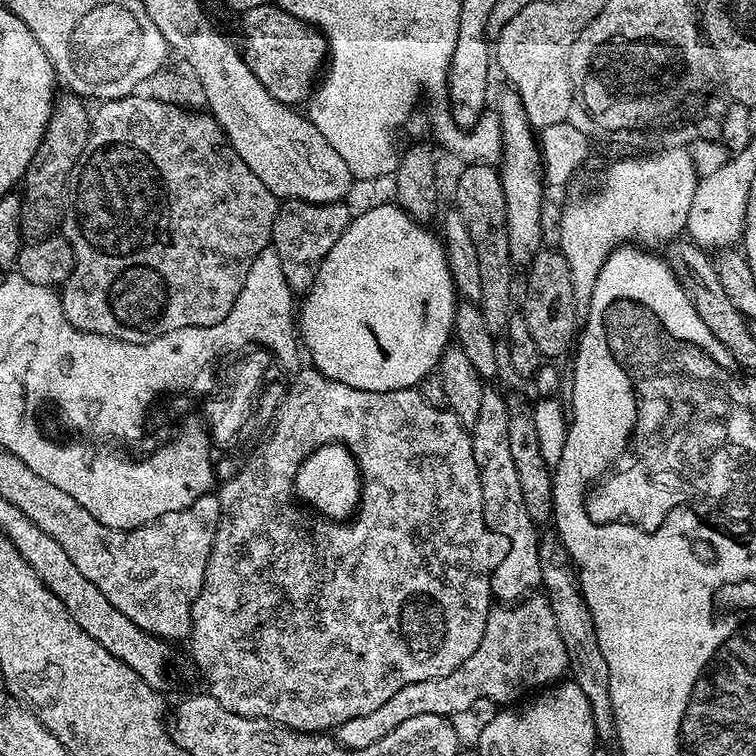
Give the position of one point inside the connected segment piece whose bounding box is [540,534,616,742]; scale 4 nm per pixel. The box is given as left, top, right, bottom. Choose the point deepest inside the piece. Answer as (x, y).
(560, 584)

